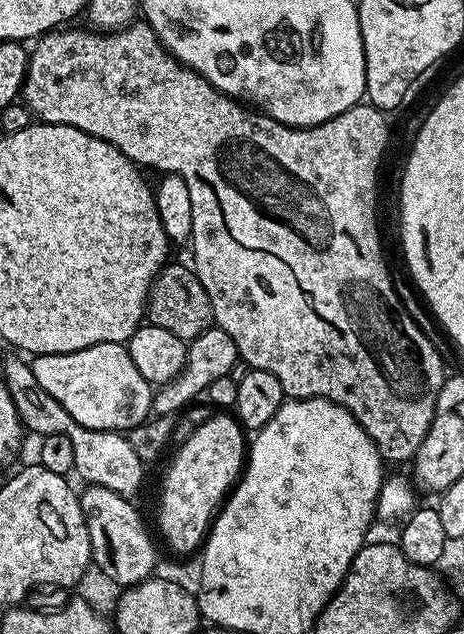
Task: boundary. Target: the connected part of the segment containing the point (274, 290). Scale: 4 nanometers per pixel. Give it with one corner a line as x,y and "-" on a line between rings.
134,21
128,27
121,28
120,31
110,31
108,33
102,33
92,29
84,29
85,31
65,30
69,29
54,29
48,35
40,36
35,43
37,48
32,48
29,51
29,67
25,70
25,84
21,87
20,98
23,100
24,105
29,108
30,114
42,123
58,123
59,125
71,125
75,129
83,129
89,135
94,135
111,145
115,145
126,157
133,160
134,163
140,165
142,168
154,167
157,173
172,173
183,177
183,181
187,181
188,191
191,192
191,221
193,222
193,237
191,240
193,260
191,260
191,266
197,272
203,289
207,289
207,297
211,297
214,324
216,324
220,331
227,333
227,337
231,337
231,341
235,341
235,349
237,350
238,356
252,370
266,371
267,373
271,373
271,377
276,377
279,385
283,385
283,389
288,398
326,399
343,409
347,409
359,421
359,425
363,425
367,437
371,437
371,441
376,445
382,460
389,462
390,459
393,463
408,464
413,456
416,455
419,445
423,445
423,441
431,429
431,421
435,417
435,405
437,404
441,387
447,378
447,370
445,371
445,363
441,360
441,355
437,352
436,345
421,332
420,325
409,316
408,309
401,304
401,299
397,296
396,289
393,288
393,279
389,276
389,267
385,264
385,255
381,252
381,235
377,232
377,170
381,167
381,158
384,157
385,146
389,143
389,123
385,120
388,119
386,112
380,111
378,107
374,107
368,101
362,101
355,104
351,109
347,109
343,113
339,113
335,117
331,117
314,127
289,127
286,123
275,121
270,115
242,105
238,100
229,98
222,91
216,91
199,73
195,73
190,67
183,67
181,62
157,40
155,32
144,21

